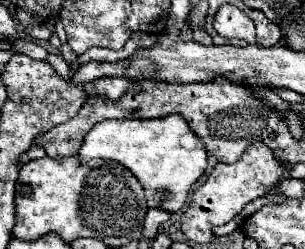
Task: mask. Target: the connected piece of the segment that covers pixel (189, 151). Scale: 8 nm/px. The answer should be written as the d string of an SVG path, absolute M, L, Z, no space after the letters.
M169 114L163 118L149 118L149 120L105 120L97 124L85 138L79 156L83 162L89 162L93 158L107 158L121 162L125 168L129 168L137 180L145 188L147 204L149 208L161 208L165 212L179 212L189 196L191 186L203 176L207 170L207 148L201 142L201 138L191 130L187 120L181 114Z

